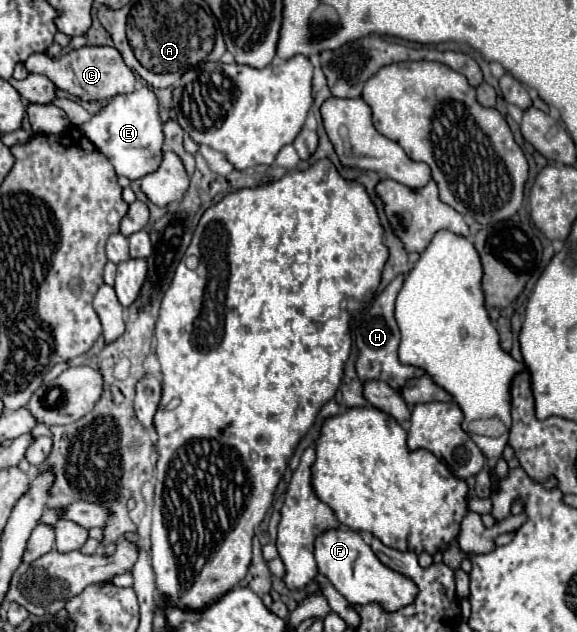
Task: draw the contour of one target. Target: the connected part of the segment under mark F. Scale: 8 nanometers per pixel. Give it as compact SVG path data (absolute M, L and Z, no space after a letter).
M331 528L325 530L315 538L315 560L317 568L323 576L331 580L331 584L351 602L351 604L367 604L367 602L379 602L385 610L399 610L401 606L413 602L417 588L415 584L385 568L379 558L373 554L373 550L363 542L359 532L347 530L347 528Z

